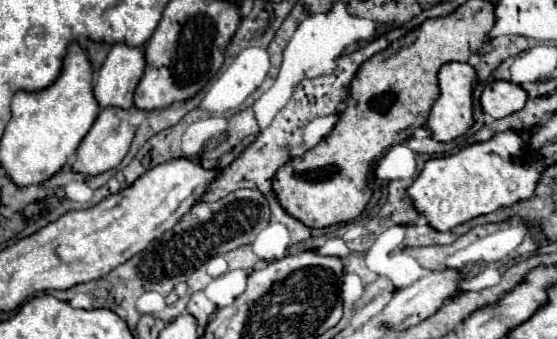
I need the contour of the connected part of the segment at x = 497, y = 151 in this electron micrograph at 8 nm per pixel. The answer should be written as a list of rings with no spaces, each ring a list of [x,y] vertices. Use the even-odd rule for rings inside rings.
[[[496,133],[486,143],[474,143],[454,155],[426,161],[422,173],[408,189],[408,195],[434,229],[448,231],[454,225],[532,197],[540,171],[534,167],[536,159],[526,157],[528,147],[522,141],[522,133]]]

